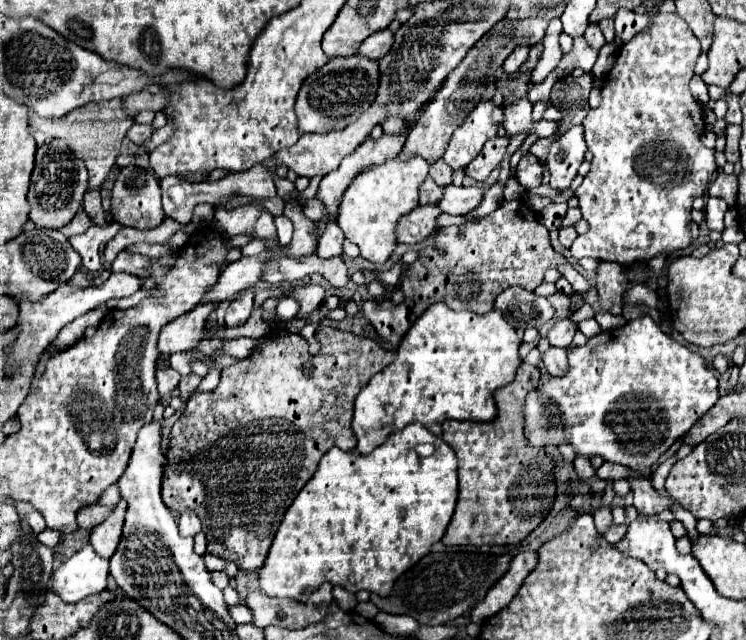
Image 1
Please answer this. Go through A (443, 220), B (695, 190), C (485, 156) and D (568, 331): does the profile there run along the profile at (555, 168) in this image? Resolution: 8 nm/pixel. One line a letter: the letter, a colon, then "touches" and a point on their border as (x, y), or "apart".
A: apart
B: touches (583, 135)
C: apart
D: apart

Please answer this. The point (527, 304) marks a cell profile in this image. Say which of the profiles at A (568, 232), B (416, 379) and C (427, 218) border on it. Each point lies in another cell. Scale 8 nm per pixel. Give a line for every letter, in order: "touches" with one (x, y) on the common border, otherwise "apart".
A: apart
B: touches (505, 320)
C: apart

